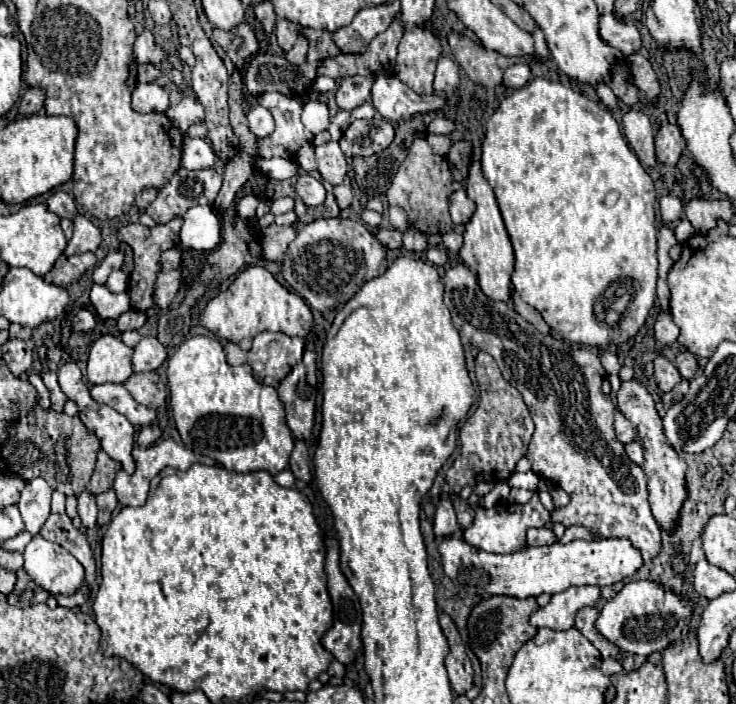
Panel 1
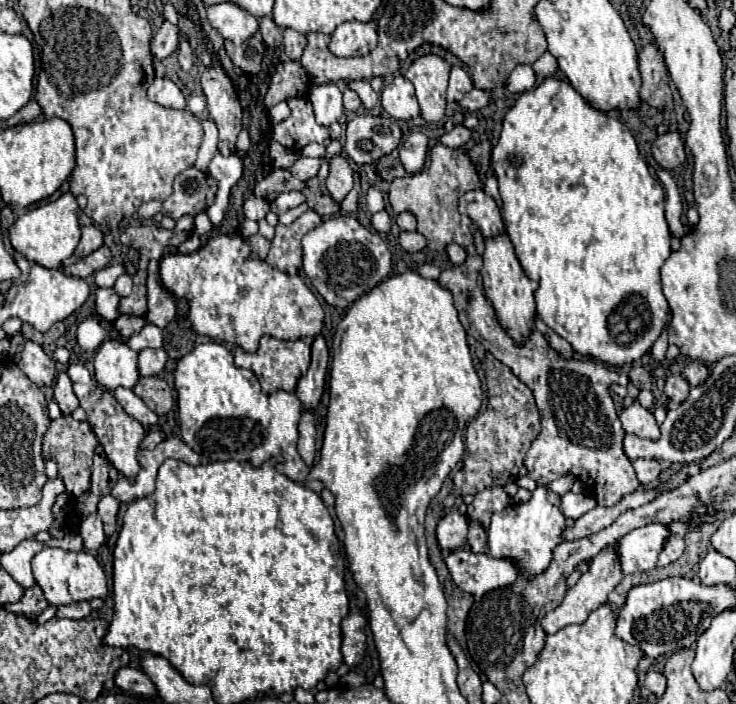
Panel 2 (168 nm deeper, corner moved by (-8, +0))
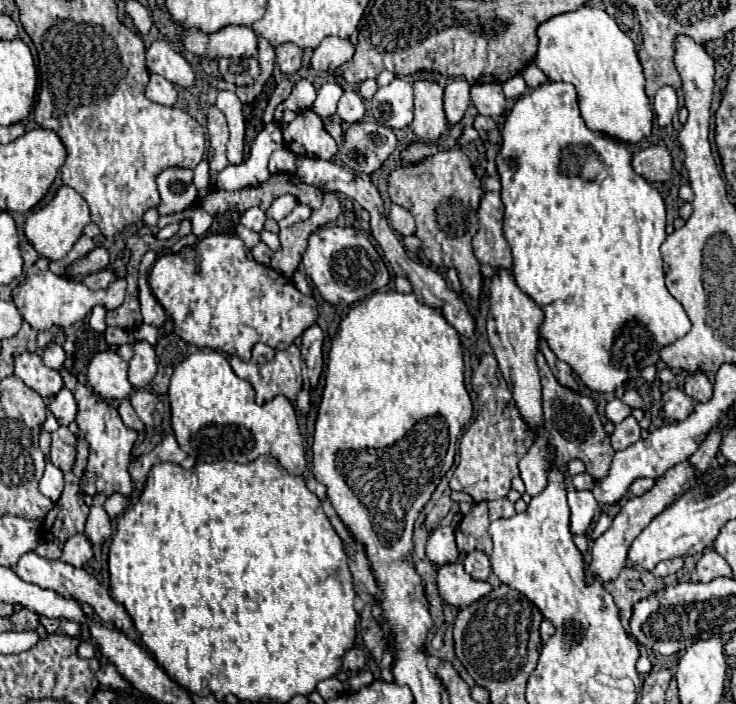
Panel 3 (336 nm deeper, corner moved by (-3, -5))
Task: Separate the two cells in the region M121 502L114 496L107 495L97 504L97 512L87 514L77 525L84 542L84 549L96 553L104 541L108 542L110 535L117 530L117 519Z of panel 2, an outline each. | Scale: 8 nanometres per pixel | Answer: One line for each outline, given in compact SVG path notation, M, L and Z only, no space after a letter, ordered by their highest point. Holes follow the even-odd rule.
M111 495L104 496L97 504L97 513L102 518L104 532L108 539L117 530L116 517L119 513L120 504L121 502Z
M91 512L87 514L86 518L80 519L80 525L77 525L79 534L84 542L84 549L89 552L96 553L96 548L100 548L104 541L108 542L108 537L106 537L102 518L97 512Z

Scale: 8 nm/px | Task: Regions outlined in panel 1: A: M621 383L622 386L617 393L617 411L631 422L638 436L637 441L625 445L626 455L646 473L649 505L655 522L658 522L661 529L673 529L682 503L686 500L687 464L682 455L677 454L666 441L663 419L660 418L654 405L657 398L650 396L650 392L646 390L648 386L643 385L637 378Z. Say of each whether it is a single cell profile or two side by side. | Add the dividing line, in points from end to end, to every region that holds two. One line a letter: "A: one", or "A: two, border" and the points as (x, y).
A: two, border (638, 440), (644, 458), (641, 467)

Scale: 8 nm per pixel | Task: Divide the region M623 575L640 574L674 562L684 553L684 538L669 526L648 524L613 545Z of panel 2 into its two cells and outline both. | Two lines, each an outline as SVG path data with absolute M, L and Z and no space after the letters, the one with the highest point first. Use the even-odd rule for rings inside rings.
M648 524L619 538L613 547L622 574L640 574L656 568L659 550L670 531L669 526Z
M670 531L667 540L663 544L663 548L659 550L657 558L657 568L662 569L663 566L674 562L684 553L684 538L678 532Z

